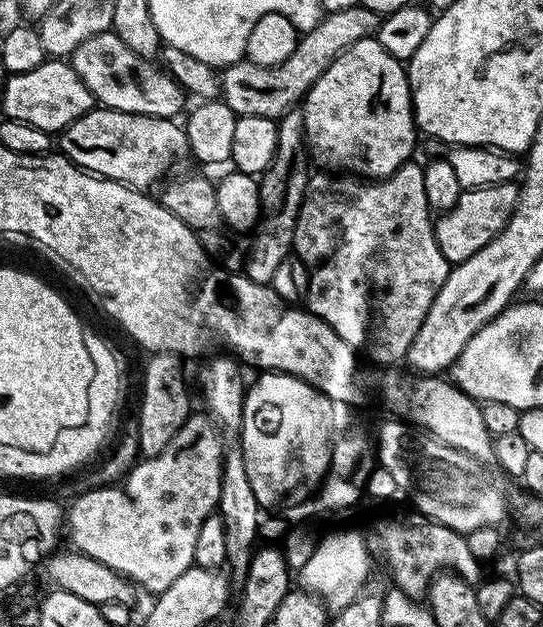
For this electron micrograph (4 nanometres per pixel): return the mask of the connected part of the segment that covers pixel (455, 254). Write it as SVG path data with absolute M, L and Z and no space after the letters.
M512 182L461 191L451 210L439 213L434 220L436 241L449 265L461 264L466 262L466 258L478 254L478 250L482 250L482 246L486 246L486 242L490 242L506 226L518 201L520 189Z

